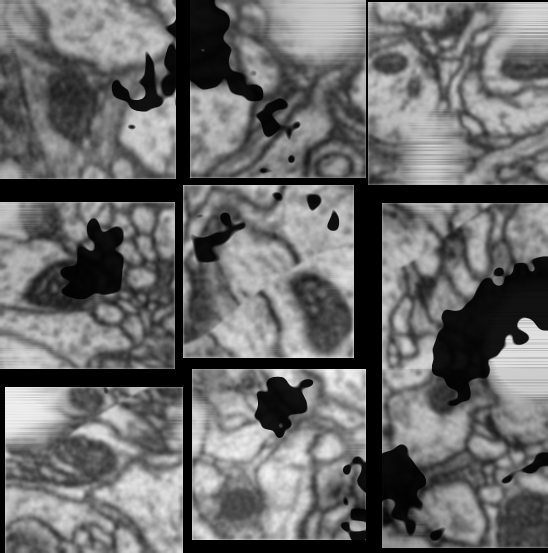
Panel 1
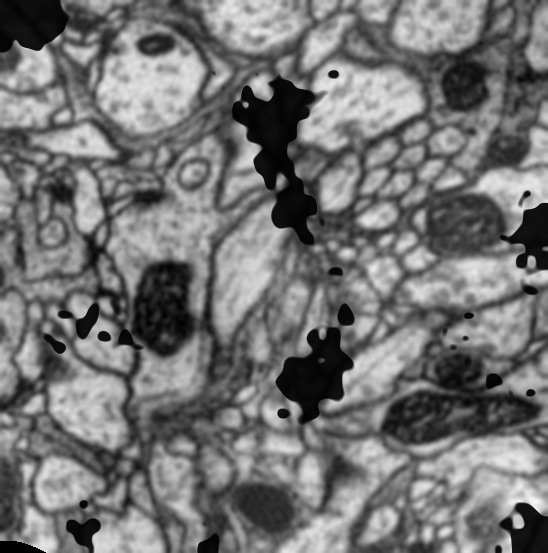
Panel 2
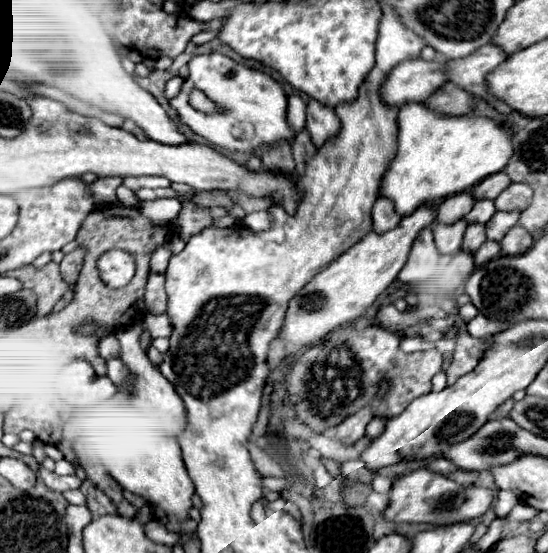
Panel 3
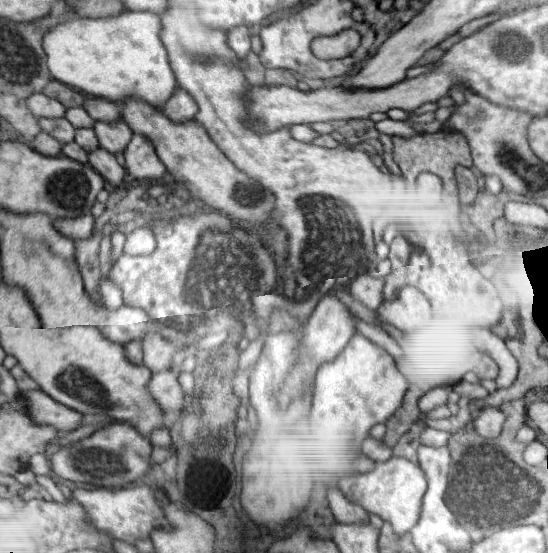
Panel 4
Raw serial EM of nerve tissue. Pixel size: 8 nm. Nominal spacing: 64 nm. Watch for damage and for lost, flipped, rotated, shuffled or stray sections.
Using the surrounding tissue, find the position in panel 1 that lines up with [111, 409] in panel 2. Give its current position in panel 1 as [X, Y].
[403, 432]

